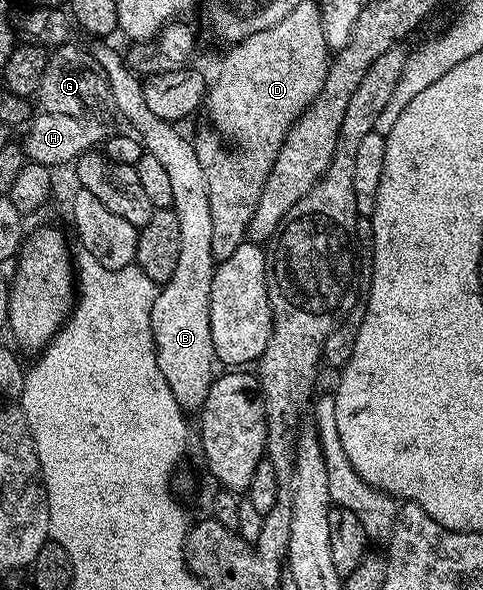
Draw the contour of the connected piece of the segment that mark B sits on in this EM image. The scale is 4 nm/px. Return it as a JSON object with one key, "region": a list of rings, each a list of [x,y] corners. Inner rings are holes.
{"region":[[[101,43],[95,52],[95,64],[110,82],[115,83],[115,105],[125,109],[125,117],[135,129],[142,148],[155,156],[170,177],[172,205],[179,226],[179,258],[171,279],[158,290],[151,311],[159,371],[167,379],[175,399],[186,411],[200,410],[215,376],[214,345],[210,331],[210,287],[216,261],[211,251],[212,220],[210,199],[203,179],[194,142],[183,137],[172,122],[159,119],[147,107],[142,78],[131,72],[128,64],[109,46]]]}

